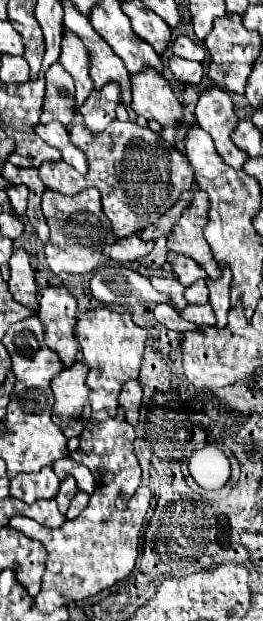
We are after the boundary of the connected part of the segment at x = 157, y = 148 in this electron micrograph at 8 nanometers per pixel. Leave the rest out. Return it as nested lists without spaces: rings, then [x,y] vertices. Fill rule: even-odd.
[[[116,121],[106,131],[92,133],[92,131],[88,131],[86,125],[78,123],[70,129],[70,141],[80,151],[84,151],[84,155],[88,157],[88,173],[82,175],[82,173],[74,171],[74,167],[70,167],[68,163],[60,161],[60,163],[42,163],[42,167],[38,169],[38,177],[42,179],[42,183],[48,189],[54,189],[54,191],[60,191],[66,195],[80,193],[86,187],[96,187],[102,193],[102,209],[104,209],[106,217],[112,221],[112,229],[114,229],[116,237],[128,237],[128,235],[144,229],[146,225],[156,223],[180,199],[180,195],[184,191],[192,189],[194,169],[190,167],[186,153],[182,153],[178,147],[164,141],[160,135],[148,135],[148,129],[144,129],[144,127]]]

